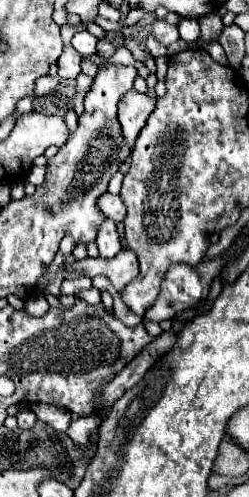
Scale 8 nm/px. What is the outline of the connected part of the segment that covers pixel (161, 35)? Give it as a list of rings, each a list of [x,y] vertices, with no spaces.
[[[154,20],[154,24],[152,24],[152,34],[156,36],[156,40],[160,42],[160,44],[164,44],[164,46],[170,46],[172,42],[176,42],[178,40],[178,30],[174,28],[174,26],[170,26],[168,22],[164,22],[164,20]]]

